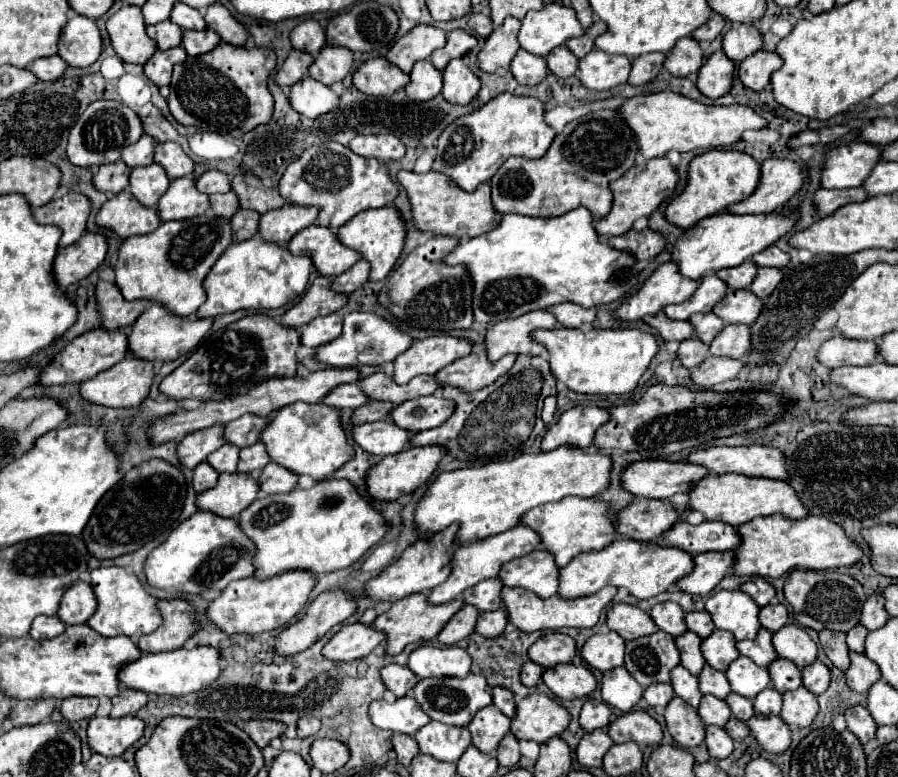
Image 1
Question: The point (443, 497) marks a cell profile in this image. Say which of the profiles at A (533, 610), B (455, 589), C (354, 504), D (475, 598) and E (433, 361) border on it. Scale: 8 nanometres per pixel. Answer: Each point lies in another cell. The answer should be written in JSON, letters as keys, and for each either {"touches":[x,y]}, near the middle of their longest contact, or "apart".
{"A":"apart","B":{"touches":[490,535]},"C":"apart","D":"apart","E":"apart"}

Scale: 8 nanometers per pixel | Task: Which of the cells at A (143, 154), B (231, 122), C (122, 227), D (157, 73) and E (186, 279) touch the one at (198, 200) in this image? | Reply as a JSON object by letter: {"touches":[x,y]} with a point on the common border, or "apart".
{"A":"apart","B":"apart","C":{"touches":[158,214]},"D":"apart","E":{"touches":[186,218]}}

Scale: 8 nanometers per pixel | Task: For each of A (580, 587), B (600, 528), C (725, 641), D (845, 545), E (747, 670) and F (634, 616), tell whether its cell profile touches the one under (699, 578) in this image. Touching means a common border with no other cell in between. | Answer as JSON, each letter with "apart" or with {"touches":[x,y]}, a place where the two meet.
{"A":{"touches":[689,573]},"B":"apart","C":"apart","D":{"touches":[734,561]},"E":"apart","F":"apart"}

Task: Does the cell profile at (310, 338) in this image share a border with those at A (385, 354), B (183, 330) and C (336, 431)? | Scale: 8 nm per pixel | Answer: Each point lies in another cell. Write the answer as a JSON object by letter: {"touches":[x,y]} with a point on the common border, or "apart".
{"A":{"touches":[333,339]},"B":"apart","C":"apart"}

